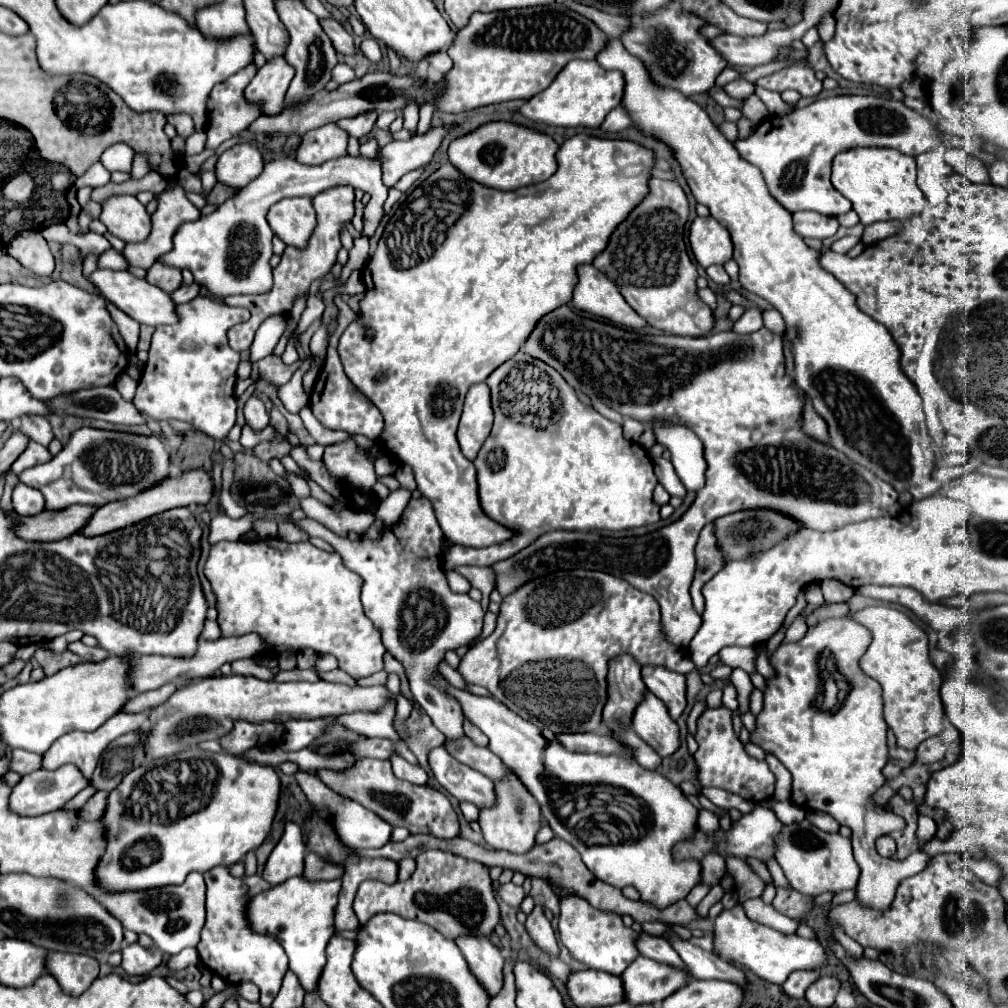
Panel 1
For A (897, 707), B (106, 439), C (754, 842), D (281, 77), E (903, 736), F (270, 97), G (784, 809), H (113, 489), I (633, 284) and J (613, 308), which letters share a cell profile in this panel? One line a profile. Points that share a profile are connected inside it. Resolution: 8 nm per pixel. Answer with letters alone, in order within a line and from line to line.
A E
B H
C
D F
G
I
J

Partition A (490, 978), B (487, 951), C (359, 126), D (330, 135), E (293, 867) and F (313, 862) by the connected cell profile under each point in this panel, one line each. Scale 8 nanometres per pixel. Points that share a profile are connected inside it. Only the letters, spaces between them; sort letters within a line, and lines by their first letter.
A B
C
D
E
F

